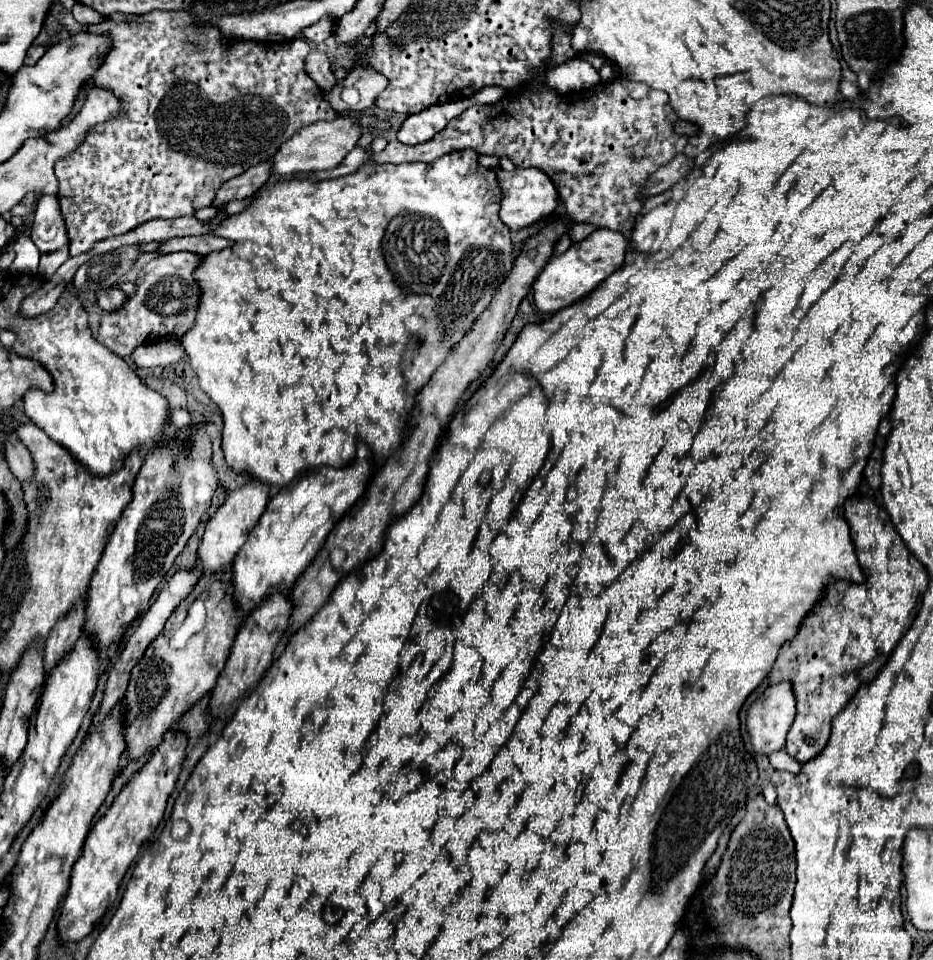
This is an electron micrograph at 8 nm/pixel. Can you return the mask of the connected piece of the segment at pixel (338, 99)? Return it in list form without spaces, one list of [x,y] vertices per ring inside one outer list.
[[[360,64],[348,72],[342,84],[326,94],[336,112],[362,112],[376,104],[376,96],[388,86],[388,80],[380,76],[372,66]]]

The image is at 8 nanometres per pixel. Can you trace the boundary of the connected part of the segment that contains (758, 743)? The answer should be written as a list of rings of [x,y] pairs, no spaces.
[[[778,682],[774,686],[768,686],[766,692],[756,698],[756,702],[748,708],[748,714],[746,714],[746,728],[748,728],[754,752],[768,756],[772,752],[782,750],[786,744],[786,734],[788,734],[794,718],[796,718],[796,702],[794,702],[790,684]]]

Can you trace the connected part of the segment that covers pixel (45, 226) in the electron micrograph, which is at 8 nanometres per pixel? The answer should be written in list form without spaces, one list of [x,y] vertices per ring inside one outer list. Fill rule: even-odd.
[[[56,196],[38,198],[34,224],[32,224],[32,242],[38,246],[42,254],[68,246],[68,234]]]

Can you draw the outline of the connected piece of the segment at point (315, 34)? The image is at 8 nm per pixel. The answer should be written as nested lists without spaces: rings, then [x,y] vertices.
[[[320,20],[320,24],[314,24],[314,28],[306,28],[302,34],[304,34],[304,38],[306,38],[310,44],[318,46],[318,44],[322,44],[326,38],[330,38],[332,32],[334,32],[334,24],[332,24],[330,20]]]

